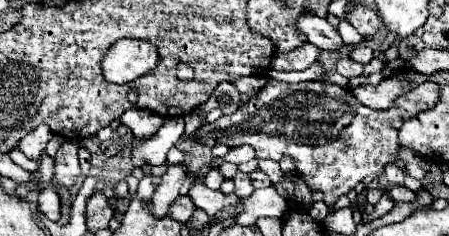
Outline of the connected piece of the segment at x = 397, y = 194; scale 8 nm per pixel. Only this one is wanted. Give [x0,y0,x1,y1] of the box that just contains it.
[388,185,416,203]

